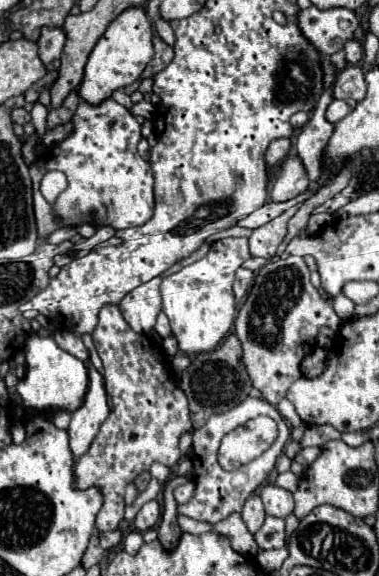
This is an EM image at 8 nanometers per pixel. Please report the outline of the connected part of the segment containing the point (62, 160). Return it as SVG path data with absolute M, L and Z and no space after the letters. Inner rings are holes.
M106 98L98 106L82 100L72 116L72 124L72 134L60 144L44 150L30 166L40 242L58 226L96 222L96 226L114 226L114 230L122 230L146 224L154 212L154 176L150 164L136 152L136 146L142 140L142 126L136 116L112 98ZM50 170L62 170L68 176L68 188L54 204L48 204L40 194L40 180Z

